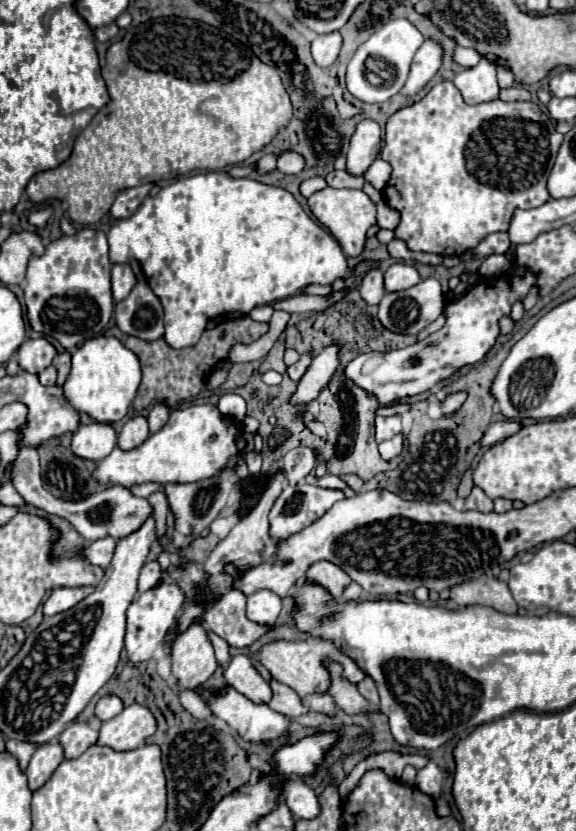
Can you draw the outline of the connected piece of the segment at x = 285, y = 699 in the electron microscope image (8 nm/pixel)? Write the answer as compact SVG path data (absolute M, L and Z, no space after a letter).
M271 677L269 681L271 689L273 689L273 699L269 703L269 707L281 715L289 715L289 717L297 717L297 715L303 715L309 711L309 707L301 701L299 693L285 685L285 683L279 683L275 677Z

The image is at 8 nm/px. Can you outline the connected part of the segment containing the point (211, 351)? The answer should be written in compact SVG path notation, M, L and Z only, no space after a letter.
M249 317L239 319L239 321L223 321L215 329L207 329L197 345L179 349L179 351L169 347L163 339L161 341L141 341L137 337L129 337L125 341L125 347L139 357L141 369L143 369L143 379L141 379L141 385L139 385L135 401L133 401L135 411L147 409L153 401L165 403L169 409L175 409L179 403L193 399L195 395L199 395L203 391L205 377L211 375L217 361L223 361L229 357L235 343L239 343L239 341L245 345L253 343L267 331L269 331L267 323L257 323Z

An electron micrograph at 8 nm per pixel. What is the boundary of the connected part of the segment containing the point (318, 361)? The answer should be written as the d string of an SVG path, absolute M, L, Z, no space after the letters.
M335 341L327 345L309 365L305 375L299 379L295 393L291 395L293 405L307 405L313 399L319 397L319 393L329 385L329 381L335 375L335 369L339 367L339 349L341 343Z

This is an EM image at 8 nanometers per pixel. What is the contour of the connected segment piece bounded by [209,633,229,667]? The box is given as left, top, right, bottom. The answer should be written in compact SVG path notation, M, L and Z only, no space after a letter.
M209 633L209 639L211 639L213 647L215 647L215 657L217 657L219 667L223 667L229 661L229 645L221 637L217 637L215 633Z

